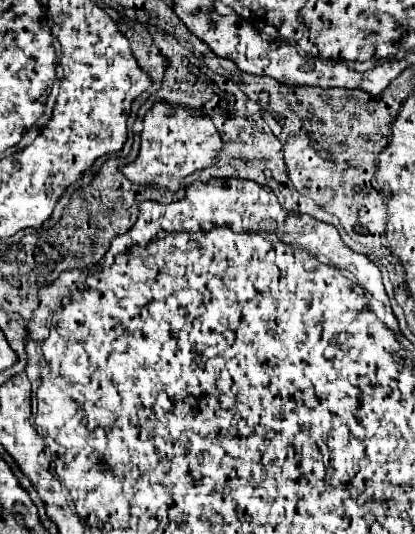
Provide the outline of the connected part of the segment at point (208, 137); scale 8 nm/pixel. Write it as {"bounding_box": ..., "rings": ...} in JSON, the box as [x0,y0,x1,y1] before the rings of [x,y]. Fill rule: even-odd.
{"bounding_box":[120,102,222,192],"rings":[[[154,102],[146,114],[142,130],[142,148],[134,162],[120,168],[126,178],[134,178],[136,184],[157,184],[178,192],[182,180],[196,170],[204,170],[216,164],[222,150],[222,136],[216,126],[200,110],[190,110],[186,106],[170,106],[164,102]]]}

